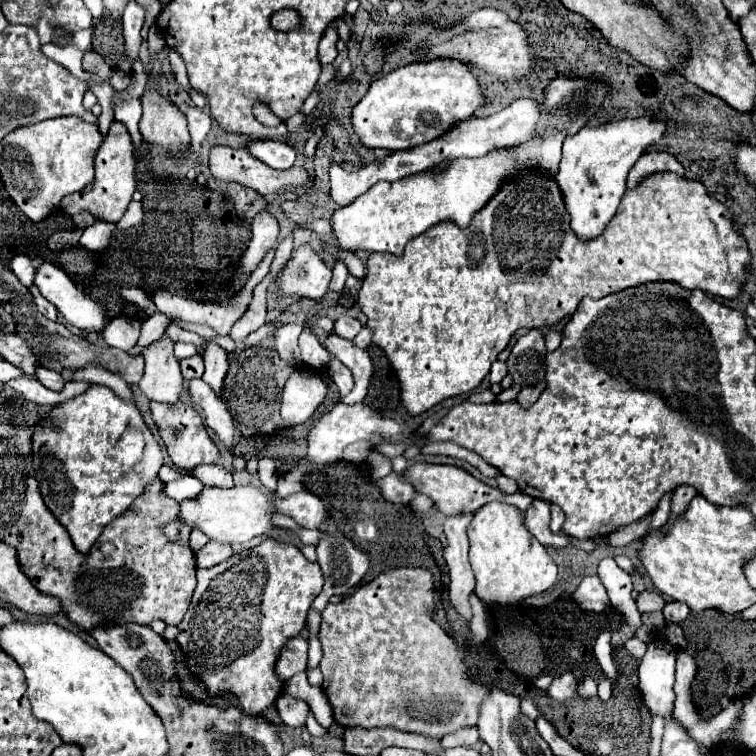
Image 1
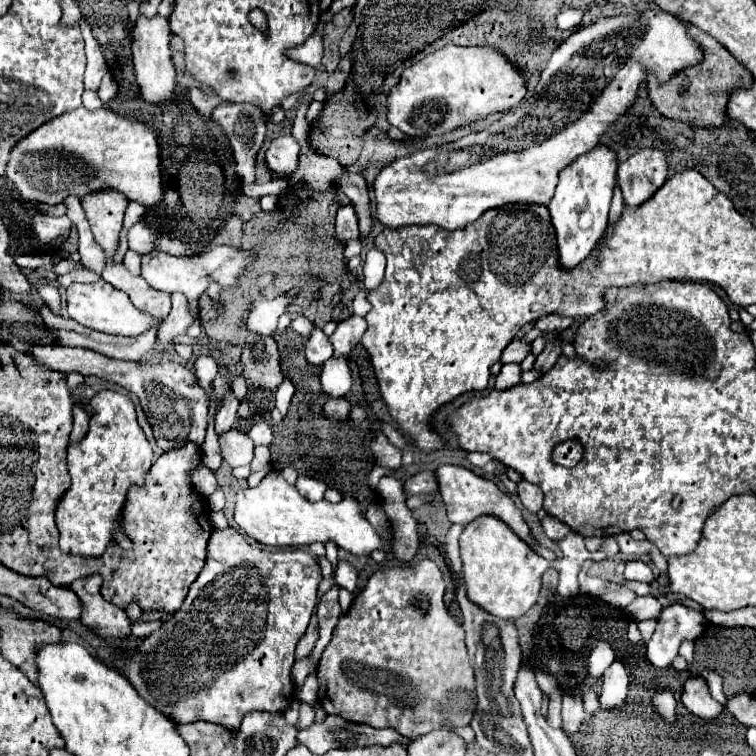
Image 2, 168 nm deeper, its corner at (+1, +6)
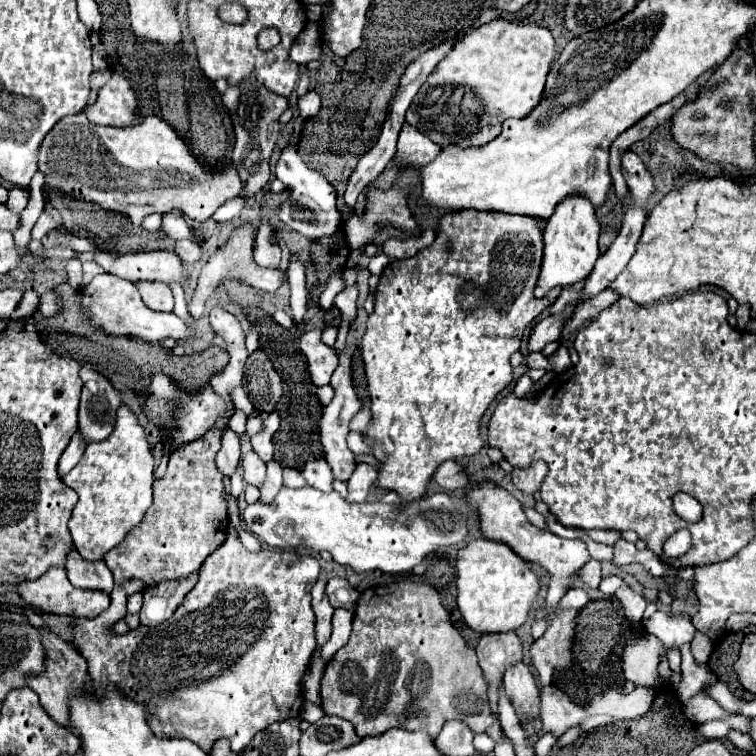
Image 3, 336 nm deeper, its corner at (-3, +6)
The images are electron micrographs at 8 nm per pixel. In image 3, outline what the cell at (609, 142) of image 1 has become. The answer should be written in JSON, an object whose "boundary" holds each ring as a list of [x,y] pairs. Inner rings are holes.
{"boundary":[[[572,193],[566,197],[566,201],[562,199],[544,227],[544,261],[534,295],[542,297],[556,285],[566,287],[584,279],[594,269],[594,263],[600,255],[598,237],[600,237],[600,221],[596,215],[596,207],[588,201],[588,197]]]}

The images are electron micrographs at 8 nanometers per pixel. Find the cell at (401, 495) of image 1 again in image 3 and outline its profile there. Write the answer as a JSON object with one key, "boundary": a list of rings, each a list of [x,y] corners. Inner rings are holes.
{"boundary":[[[446,461],[446,463],[442,463],[442,465],[434,471],[434,475],[432,475],[430,481],[436,483],[436,485],[440,485],[440,487],[446,489],[446,491],[464,489],[464,487],[468,485],[466,473],[464,473],[464,469],[462,469],[456,461]]]}

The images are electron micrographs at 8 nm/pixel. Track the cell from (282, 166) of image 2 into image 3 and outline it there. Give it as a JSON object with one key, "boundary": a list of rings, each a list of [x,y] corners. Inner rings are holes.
{"boundary":[[[288,143],[280,151],[280,159],[276,163],[276,179],[282,181],[290,191],[290,202],[281,205],[280,221],[286,223],[290,229],[302,233],[308,239],[322,239],[340,225],[340,213],[336,209],[336,191],[334,187],[316,171],[308,169],[298,153],[298,145]]]}

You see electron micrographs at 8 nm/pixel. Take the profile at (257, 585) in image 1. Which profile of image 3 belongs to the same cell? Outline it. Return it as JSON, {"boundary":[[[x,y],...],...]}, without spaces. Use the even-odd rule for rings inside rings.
{"boundary":[[[228,533],[226,541],[220,545],[220,549],[214,551],[204,561],[204,565],[200,569],[198,583],[194,585],[194,591],[190,591],[186,595],[182,605],[176,609],[176,613],[168,621],[164,621],[162,625],[156,625],[156,627],[142,627],[140,625],[136,631],[130,631],[122,637],[114,637],[114,635],[108,633],[108,627],[118,621],[118,599],[114,599],[114,593],[112,593],[112,603],[102,615],[98,615],[96,619],[78,619],[74,639],[76,639],[76,645],[78,645],[80,653],[88,661],[88,675],[90,675],[90,681],[92,681],[96,693],[102,693],[102,689],[110,683],[118,685],[126,695],[132,695],[138,703],[142,703],[150,711],[150,715],[152,715],[150,727],[154,729],[154,733],[158,733],[158,737],[184,737],[184,739],[190,739],[196,745],[200,745],[206,753],[210,751],[210,745],[214,743],[214,739],[228,737],[232,749],[238,753],[238,751],[242,751],[244,747],[248,747],[252,743],[252,739],[258,731],[266,729],[274,721],[284,721],[288,717],[298,717],[300,711],[302,711],[304,697],[302,697],[300,683],[302,683],[304,671],[308,669],[310,657],[316,649],[314,611],[312,611],[312,605],[310,605],[312,603],[310,593],[312,593],[314,583],[318,581],[318,575],[320,575],[320,563],[310,555],[298,555],[298,553],[288,553],[288,551],[272,551],[272,549],[262,549],[262,551],[252,553],[242,545],[242,541],[238,537]]]}

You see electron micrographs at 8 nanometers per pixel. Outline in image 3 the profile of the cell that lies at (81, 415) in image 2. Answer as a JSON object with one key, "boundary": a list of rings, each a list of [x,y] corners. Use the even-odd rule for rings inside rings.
{"boundary":[[[80,431],[74,433],[74,437],[70,439],[70,443],[68,443],[68,447],[66,447],[66,451],[62,453],[60,463],[58,463],[58,475],[60,475],[60,477],[64,477],[66,471],[70,471],[70,469],[82,459],[82,455],[84,455],[84,451],[86,451],[86,445],[88,445],[88,443],[84,441],[82,433],[80,433]]]}

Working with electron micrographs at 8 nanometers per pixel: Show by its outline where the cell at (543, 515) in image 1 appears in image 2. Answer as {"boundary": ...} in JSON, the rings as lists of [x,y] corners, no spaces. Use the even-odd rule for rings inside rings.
{"boundary":[[[522,479],[522,481],[518,483],[518,497],[520,497],[522,505],[524,505],[528,511],[532,511],[532,513],[538,513],[538,511],[542,509],[542,499],[544,499],[544,495],[542,495],[542,491],[540,491],[538,485]]]}

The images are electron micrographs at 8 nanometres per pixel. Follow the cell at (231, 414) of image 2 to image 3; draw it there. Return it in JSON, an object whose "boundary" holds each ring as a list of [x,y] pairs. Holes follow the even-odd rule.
{"boundary":[[[226,429],[222,435],[222,447],[216,455],[216,463],[218,463],[220,473],[230,477],[232,471],[236,469],[238,461],[240,461],[240,439],[232,429]]]}

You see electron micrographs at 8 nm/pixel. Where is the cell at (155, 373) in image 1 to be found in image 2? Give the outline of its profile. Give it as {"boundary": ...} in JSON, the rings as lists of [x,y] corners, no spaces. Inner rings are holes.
{"boundary":[[[172,295],[172,311],[162,321],[162,327],[158,331],[158,339],[156,339],[156,345],[154,345],[154,353],[164,355],[166,351],[170,351],[174,347],[172,345],[174,335],[186,333],[188,325],[192,325],[192,323],[194,323],[194,315],[190,311],[186,297]]]}

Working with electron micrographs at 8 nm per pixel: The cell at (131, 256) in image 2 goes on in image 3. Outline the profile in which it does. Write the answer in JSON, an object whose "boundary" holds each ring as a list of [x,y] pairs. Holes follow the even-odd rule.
{"boundary":[[[80,111],[76,115],[68,115],[64,117],[62,121],[58,121],[58,125],[54,125],[54,129],[44,137],[40,149],[38,149],[38,171],[44,173],[44,185],[50,189],[50,191],[58,191],[58,193],[64,193],[66,197],[72,197],[72,199],[82,199],[82,201],[88,201],[88,203],[94,203],[94,205],[100,205],[102,209],[106,211],[118,211],[118,213],[128,213],[132,217],[132,223],[134,226],[141,226],[144,217],[150,215],[150,213],[168,213],[172,209],[182,209],[186,217],[190,219],[196,219],[196,221],[206,221],[208,217],[214,215],[214,211],[228,199],[234,199],[242,193],[242,181],[236,173],[236,169],[232,165],[224,167],[224,169],[216,169],[216,171],[210,171],[206,169],[200,161],[196,161],[196,155],[186,147],[186,143],[176,135],[176,131],[162,119],[158,119],[156,115],[148,115],[148,117],[138,117],[136,123],[128,125],[128,127],[104,127],[104,125],[94,125],[88,121],[86,117],[86,111]]]}

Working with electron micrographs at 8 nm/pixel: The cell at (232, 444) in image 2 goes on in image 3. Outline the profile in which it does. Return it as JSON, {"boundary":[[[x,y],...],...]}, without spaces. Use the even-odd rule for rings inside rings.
{"boundary":[[[248,451],[242,455],[242,471],[244,471],[244,479],[250,485],[260,485],[264,481],[264,473],[266,473],[266,463],[254,453]]]}

